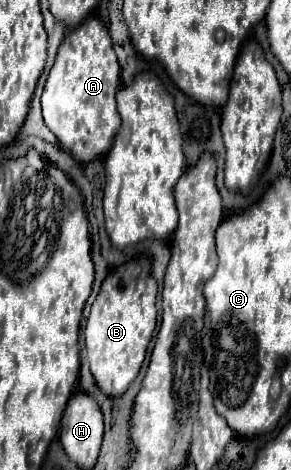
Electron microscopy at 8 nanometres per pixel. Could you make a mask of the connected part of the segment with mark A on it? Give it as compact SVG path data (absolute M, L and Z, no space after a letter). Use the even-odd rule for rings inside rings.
M88 16L80 26L68 30L60 42L42 94L44 124L78 162L86 164L110 150L120 128L114 100L120 84L120 64L112 48L108 26L96 16Z

